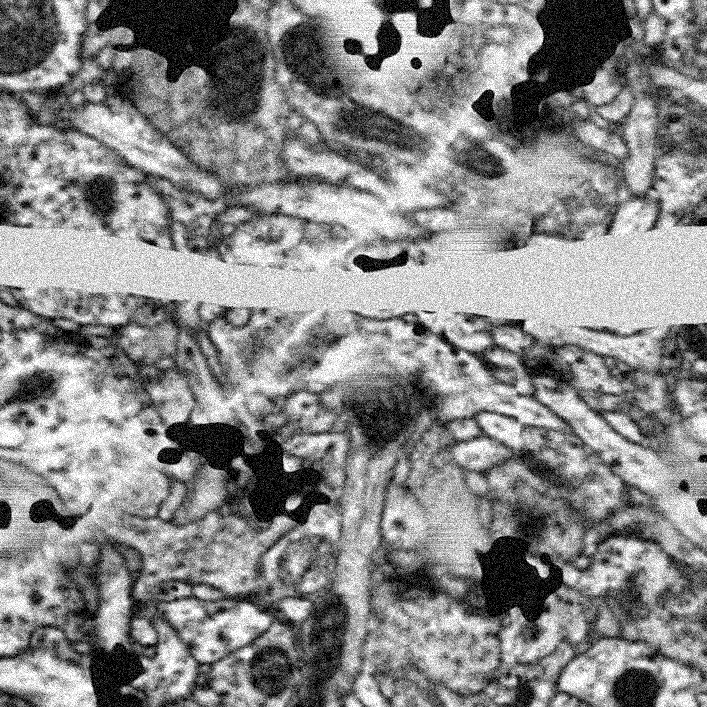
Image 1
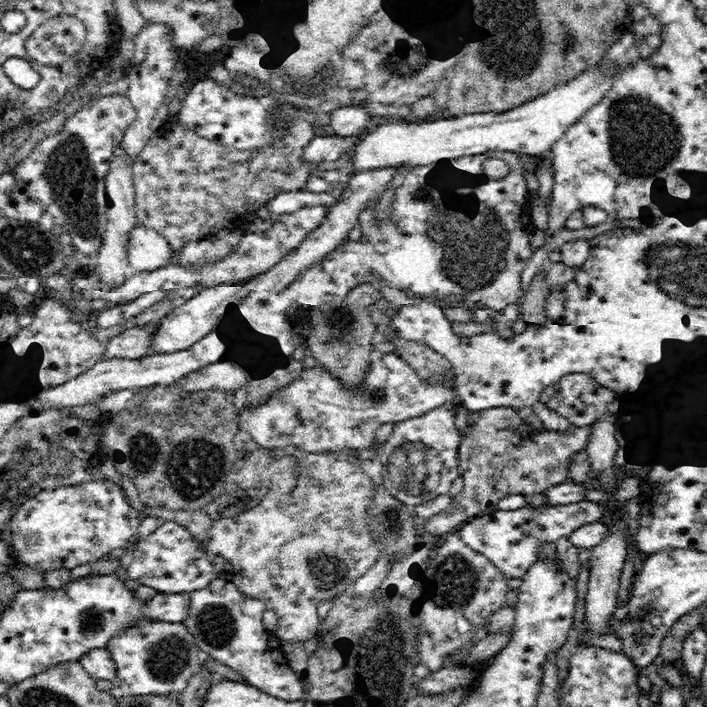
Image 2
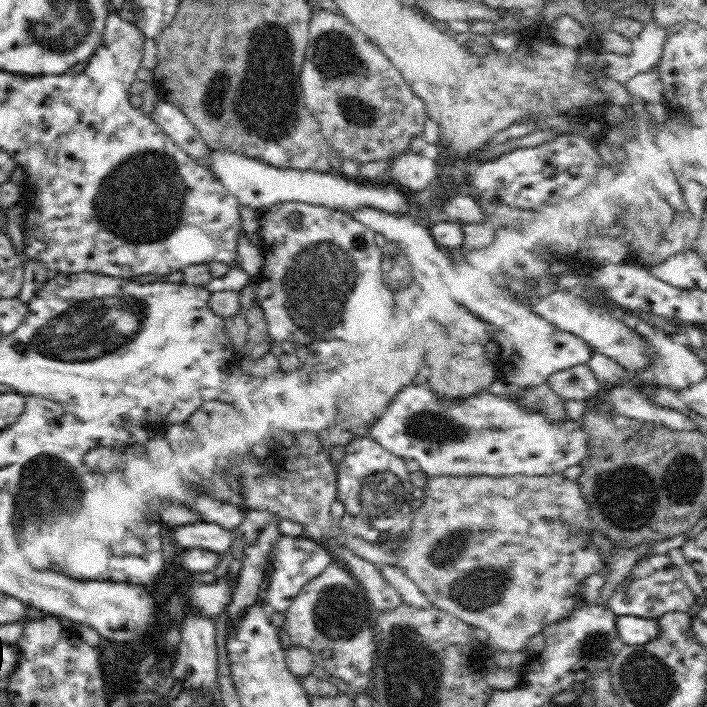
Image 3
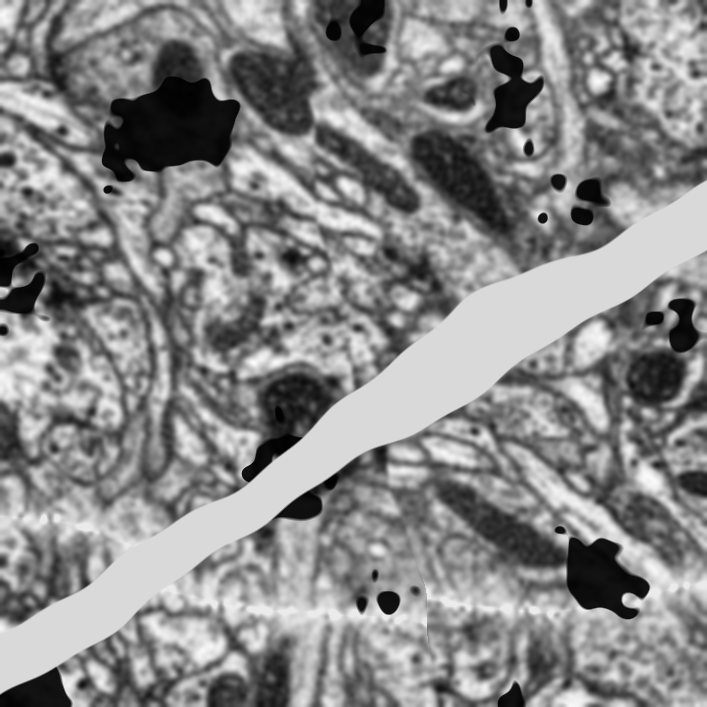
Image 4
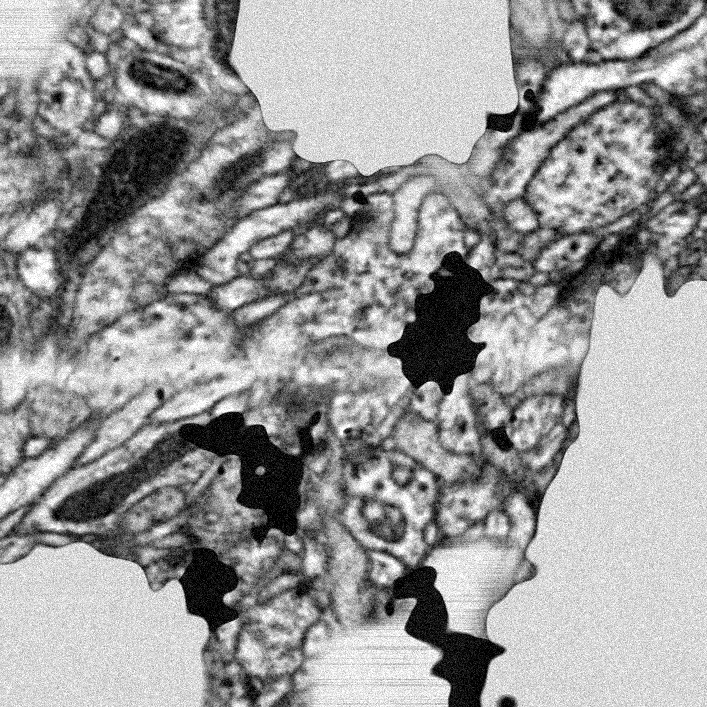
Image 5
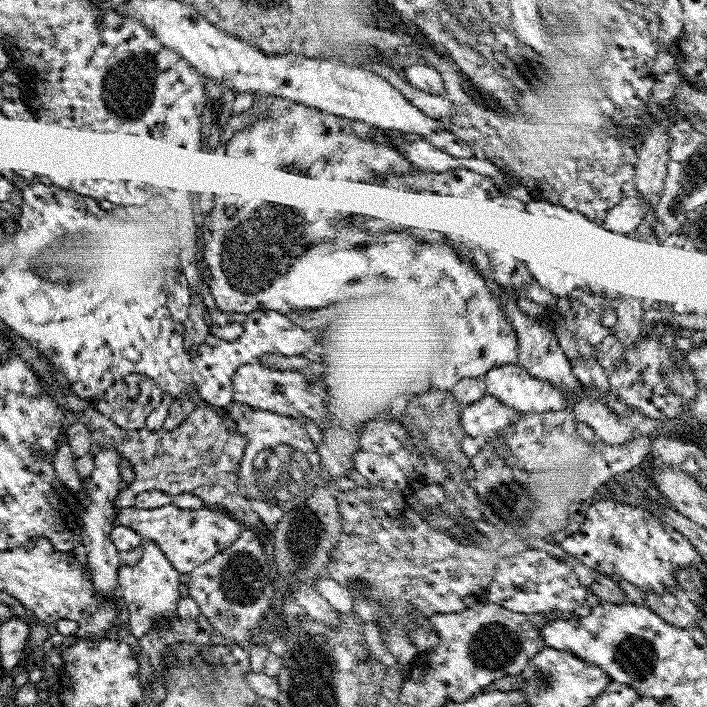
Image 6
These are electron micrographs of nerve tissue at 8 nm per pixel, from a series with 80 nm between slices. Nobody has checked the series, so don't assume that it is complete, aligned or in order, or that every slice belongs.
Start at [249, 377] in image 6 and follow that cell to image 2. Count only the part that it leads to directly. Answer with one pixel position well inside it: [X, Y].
[316, 412]

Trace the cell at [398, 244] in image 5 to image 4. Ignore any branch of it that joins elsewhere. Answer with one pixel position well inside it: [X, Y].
[214, 213]

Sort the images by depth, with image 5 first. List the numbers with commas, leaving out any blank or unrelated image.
5, 4, 1, 6, 2, 3

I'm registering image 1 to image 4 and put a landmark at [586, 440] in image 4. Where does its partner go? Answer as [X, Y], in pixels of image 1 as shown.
[641, 394]

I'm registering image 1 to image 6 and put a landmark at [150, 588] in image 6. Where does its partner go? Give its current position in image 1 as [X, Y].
[168, 684]

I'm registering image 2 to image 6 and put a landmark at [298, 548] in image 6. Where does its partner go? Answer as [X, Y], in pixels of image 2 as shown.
[395, 544]

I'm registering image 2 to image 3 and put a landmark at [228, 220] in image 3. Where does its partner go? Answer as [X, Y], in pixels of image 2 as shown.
[565, 165]

